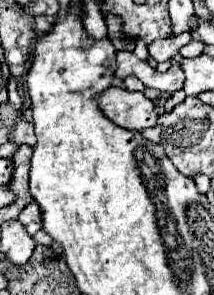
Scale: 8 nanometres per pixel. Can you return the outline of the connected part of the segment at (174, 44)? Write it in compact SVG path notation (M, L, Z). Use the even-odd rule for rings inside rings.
M181 33L177 37L167 37L167 39L155 39L153 43L147 45L149 55L153 59L157 59L159 63L169 61L171 57L175 57L179 53L179 49L191 41L191 33Z

